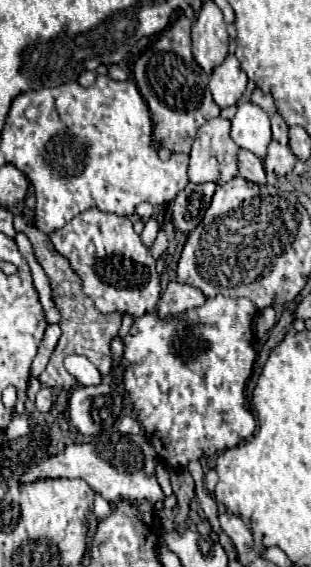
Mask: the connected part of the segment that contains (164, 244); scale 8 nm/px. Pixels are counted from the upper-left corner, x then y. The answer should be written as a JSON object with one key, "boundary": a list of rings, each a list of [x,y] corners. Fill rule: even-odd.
{"boundary":[[[160,230],[156,236],[154,245],[151,249],[151,254],[155,260],[158,260],[160,257],[165,257],[168,247],[168,241],[166,241],[166,234],[164,230]]]}

